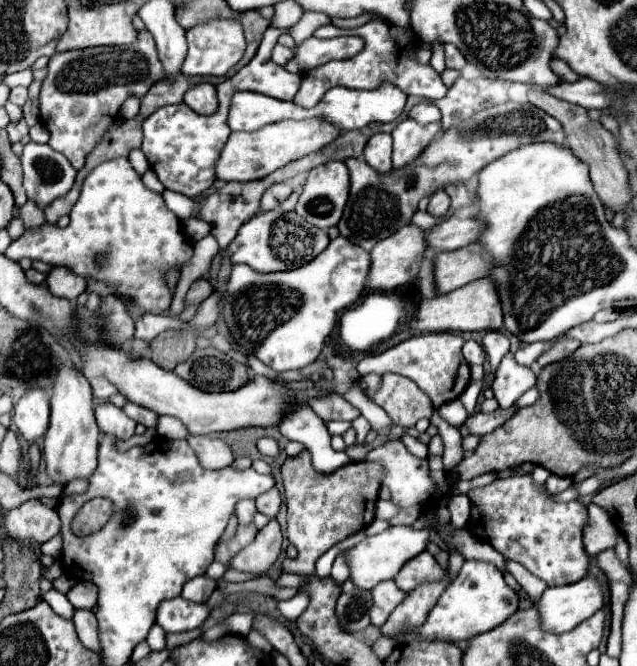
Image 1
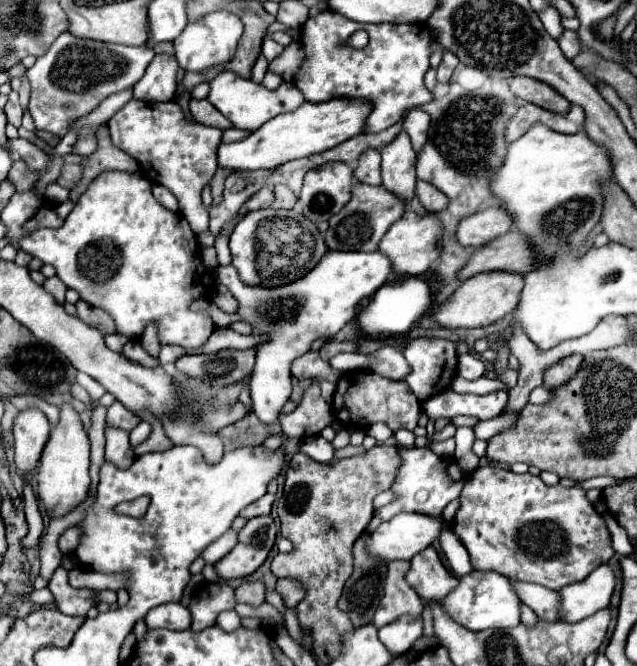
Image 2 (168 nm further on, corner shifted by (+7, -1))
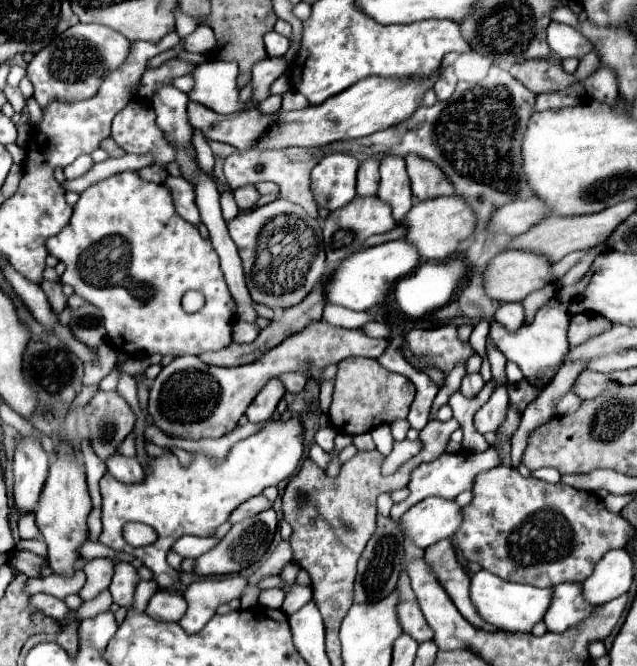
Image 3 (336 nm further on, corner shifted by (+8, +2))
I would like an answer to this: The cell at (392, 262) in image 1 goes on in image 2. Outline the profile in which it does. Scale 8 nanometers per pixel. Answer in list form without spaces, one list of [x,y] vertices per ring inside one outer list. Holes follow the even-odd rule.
[[[408,210],[398,222],[394,222],[394,226],[384,234],[384,238],[378,244],[378,250],[390,258],[392,262],[392,272],[396,278],[404,278],[404,276],[420,276],[424,274],[432,262],[438,258],[440,250],[438,250],[438,238],[442,234],[442,226],[440,222],[434,218],[434,214],[430,216],[418,216],[412,210]]]

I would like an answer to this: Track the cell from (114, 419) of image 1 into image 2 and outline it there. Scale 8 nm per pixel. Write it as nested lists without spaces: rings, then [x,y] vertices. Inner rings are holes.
[[[106,426],[106,458],[122,468],[134,462],[134,452],[126,430],[116,426]]]

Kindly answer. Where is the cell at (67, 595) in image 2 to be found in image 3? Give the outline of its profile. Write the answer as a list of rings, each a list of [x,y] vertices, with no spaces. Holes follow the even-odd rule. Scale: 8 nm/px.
[[[91,559],[85,563],[85,573],[87,573],[87,583],[85,587],[81,589],[79,597],[83,601],[91,601],[95,599],[103,589],[109,587],[111,583],[111,577],[113,577],[113,571],[115,571],[115,563],[111,559]]]

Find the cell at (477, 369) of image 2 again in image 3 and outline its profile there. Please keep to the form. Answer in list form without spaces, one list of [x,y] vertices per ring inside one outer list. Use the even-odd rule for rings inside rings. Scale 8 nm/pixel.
[[[479,373],[465,375],[465,377],[463,377],[463,383],[461,383],[461,393],[463,393],[465,397],[475,397],[475,395],[481,391],[483,385],[485,385],[485,381],[481,379]]]

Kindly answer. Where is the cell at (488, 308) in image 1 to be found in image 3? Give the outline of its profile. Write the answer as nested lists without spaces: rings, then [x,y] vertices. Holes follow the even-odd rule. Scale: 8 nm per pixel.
[[[519,249],[503,251],[489,263],[485,271],[485,291],[499,301],[523,301],[527,295],[553,281],[551,265],[553,263],[545,255],[535,251],[519,251]]]

